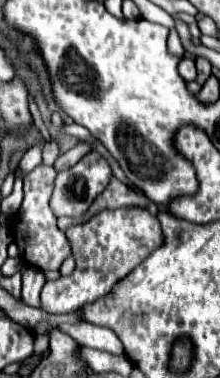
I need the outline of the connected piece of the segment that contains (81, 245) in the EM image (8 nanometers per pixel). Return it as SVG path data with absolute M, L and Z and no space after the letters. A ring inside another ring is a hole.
M126 205L118 209L104 209L90 217L82 225L72 225L66 231L66 239L76 259L76 269L68 277L46 281L42 289L42 307L48 313L72 313L96 299L104 297L116 279L122 279L136 263L140 263L150 251L162 243L162 231L156 215L146 207Z

